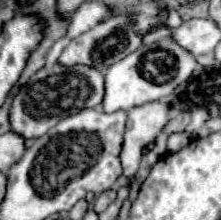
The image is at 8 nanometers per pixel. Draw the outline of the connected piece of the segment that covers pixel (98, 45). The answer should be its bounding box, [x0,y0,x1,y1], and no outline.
[58,16,142,72]

